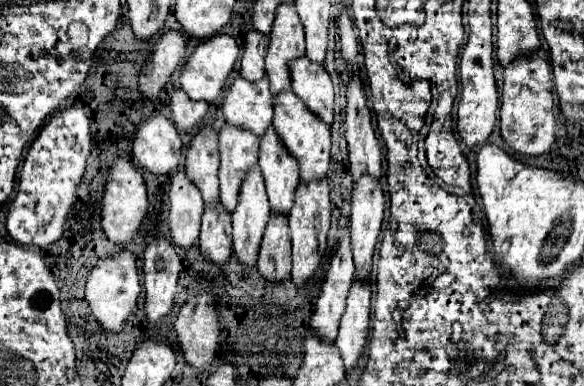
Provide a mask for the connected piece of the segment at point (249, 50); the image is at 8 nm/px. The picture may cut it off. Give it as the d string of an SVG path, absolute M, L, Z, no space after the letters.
M250 30L246 34L246 44L244 44L244 54L240 62L240 74L250 80L258 82L264 76L264 56L268 48L268 36L262 36L258 30Z

